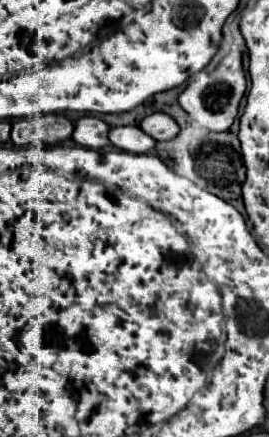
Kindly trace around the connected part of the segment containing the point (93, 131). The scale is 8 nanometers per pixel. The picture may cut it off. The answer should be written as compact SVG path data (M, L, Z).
M83 116L75 122L75 132L73 140L79 146L101 150L109 146L109 124L95 116Z

